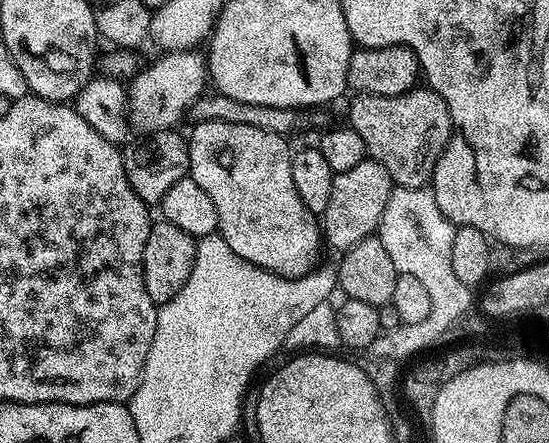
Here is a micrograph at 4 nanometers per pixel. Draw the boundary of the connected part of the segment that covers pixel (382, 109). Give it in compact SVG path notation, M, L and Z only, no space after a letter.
M415 86L411 92L395 96L357 93L350 104L349 127L360 134L369 159L380 162L400 188L425 188L434 179L436 162L450 145L455 131L448 106L440 94L428 86Z

